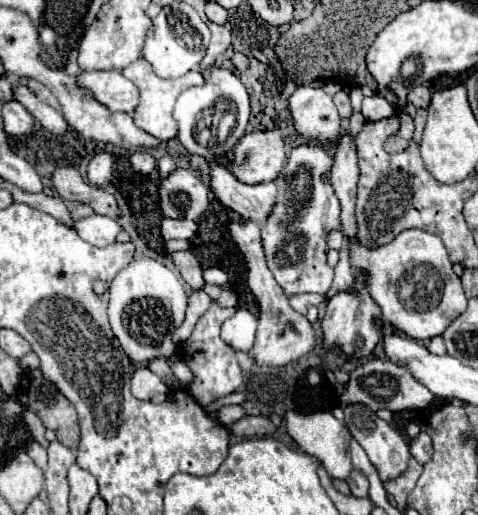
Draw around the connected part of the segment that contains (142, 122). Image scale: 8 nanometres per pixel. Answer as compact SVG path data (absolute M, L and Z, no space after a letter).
M138 58L138 60L132 62L130 66L126 66L126 68L122 70L122 74L124 74L124 78L132 80L132 82L136 84L136 88L140 90L140 102L138 102L138 106L136 106L136 110L134 110L134 122L136 122L136 126L142 128L144 132L152 134L154 138L160 138L162 142L172 140L172 138L176 136L176 132L178 132L176 120L172 118L174 102L176 102L178 94L190 86L190 82L192 82L192 86L202 84L202 82L204 82L202 74L200 74L200 72L190 72L190 74L186 74L186 76L182 76L182 78L176 78L176 80L164 80L164 78L158 78L158 76L152 72L150 64L148 64L144 58Z

